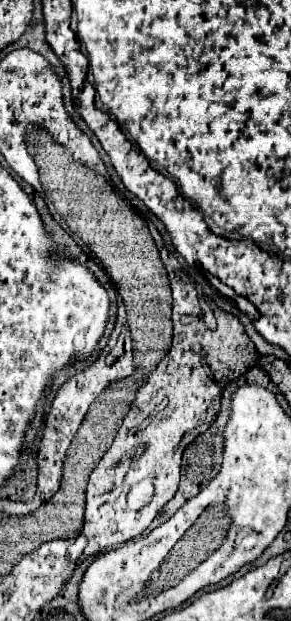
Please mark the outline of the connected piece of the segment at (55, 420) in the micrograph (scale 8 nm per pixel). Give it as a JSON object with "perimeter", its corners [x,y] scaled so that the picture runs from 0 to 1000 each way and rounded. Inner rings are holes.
{"perimeter":[[[433,523],[426,533],[385,533],[385,543],[364,556],[364,562],[351,565],[344,578],[302,591],[289,601],[247,607],[227,620],[206,623],[186,649],[179,649],[179,659],[172,659],[172,668],[158,675],[158,694],[151,694],[151,704],[144,704],[144,713],[137,713],[137,729],[131,729],[131,752],[137,752],[137,762],[144,765],[137,771],[137,784],[131,784],[131,800],[151,807],[151,804],[179,804],[186,794],[206,787],[206,775],[213,775],[213,749],[220,749],[220,736],[227,736],[227,726],[254,707],[254,697],[275,691],[282,678],[289,678],[289,668],[302,665],[302,655],[316,652],[316,646],[399,610],[419,610],[419,607],[454,607],[460,601],[460,568],[454,565],[454,546],[447,546],[447,527]],[[433,565],[447,565],[454,578],[433,575]]]}

